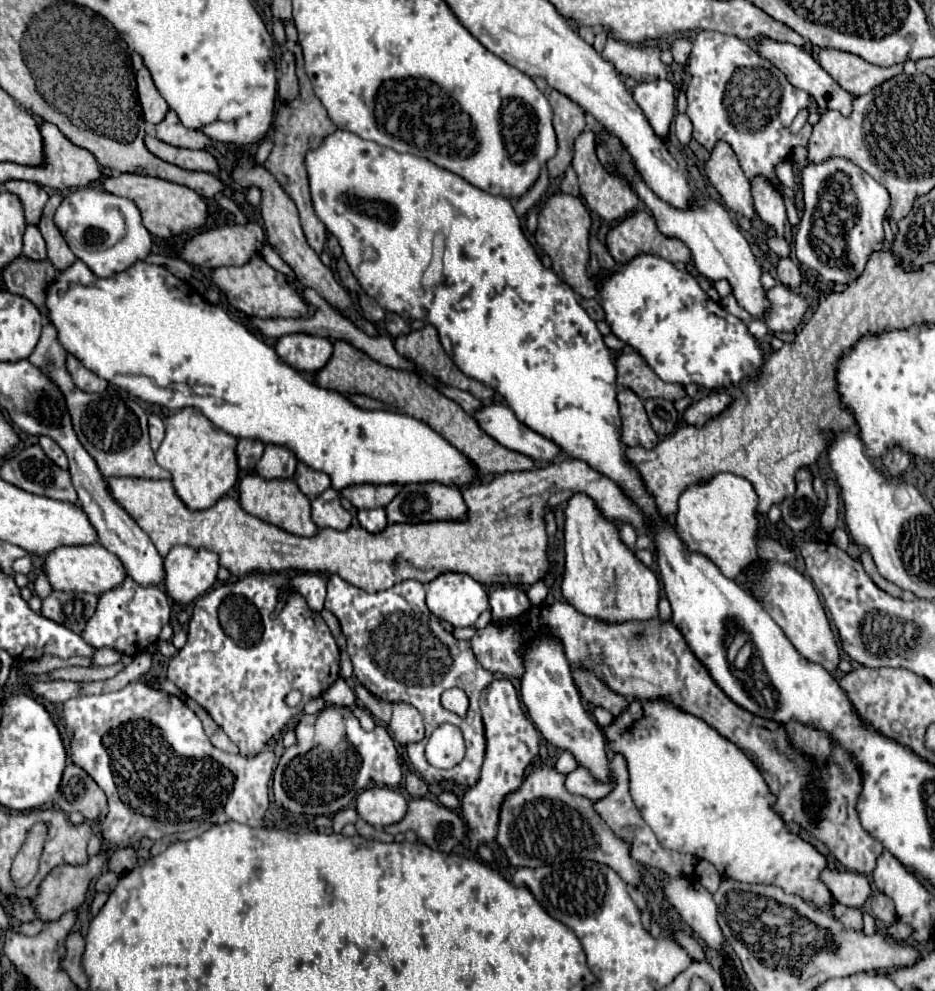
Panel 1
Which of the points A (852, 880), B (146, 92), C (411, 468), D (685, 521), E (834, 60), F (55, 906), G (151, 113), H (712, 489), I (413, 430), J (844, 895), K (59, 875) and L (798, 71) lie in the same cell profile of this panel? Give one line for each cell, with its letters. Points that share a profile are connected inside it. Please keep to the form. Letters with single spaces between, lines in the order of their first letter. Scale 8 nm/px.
A J
B G
C I
D H
E
F K
L

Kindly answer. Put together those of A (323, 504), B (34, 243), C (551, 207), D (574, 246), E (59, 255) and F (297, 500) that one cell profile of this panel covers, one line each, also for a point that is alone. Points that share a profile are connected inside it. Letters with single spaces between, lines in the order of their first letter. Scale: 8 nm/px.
A
B
C D
E
F

